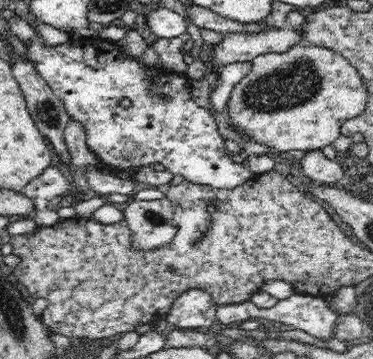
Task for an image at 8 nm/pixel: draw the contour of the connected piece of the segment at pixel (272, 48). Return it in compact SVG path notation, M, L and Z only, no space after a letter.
M270 28L268 32L260 32L260 34L224 34L225 39L220 44L212 46L213 54L217 62L214 62L216 69L232 62L252 61L256 56L264 54L282 54L288 52L292 46L305 43L300 33L294 29L287 28Z

